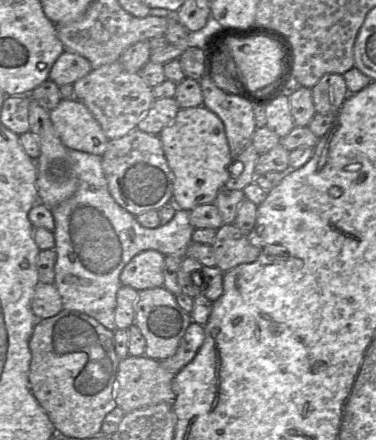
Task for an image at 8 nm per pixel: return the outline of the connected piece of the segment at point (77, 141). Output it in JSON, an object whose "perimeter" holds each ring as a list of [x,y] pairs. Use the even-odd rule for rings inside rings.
{"perimeter":[[[76,98],[61,99],[49,116],[57,136],[69,149],[103,156],[109,139],[89,109]]]}

